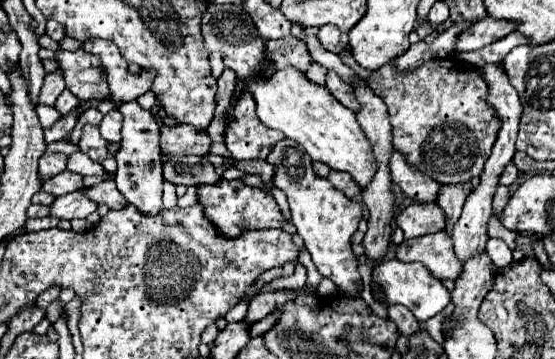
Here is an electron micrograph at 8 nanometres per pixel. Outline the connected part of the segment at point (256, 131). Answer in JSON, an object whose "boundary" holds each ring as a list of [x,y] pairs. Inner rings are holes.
{"boundary":[[[243,91],[235,101],[235,119],[227,125],[225,145],[235,159],[267,159],[273,145],[285,139],[281,131],[265,127],[255,113],[255,101],[249,91]]]}

